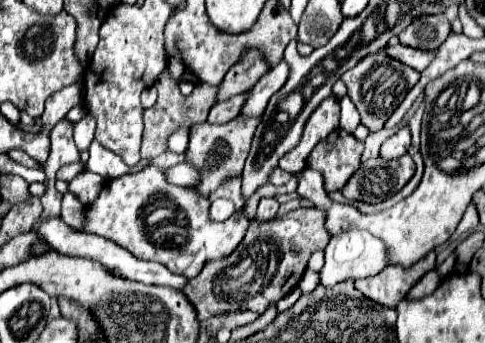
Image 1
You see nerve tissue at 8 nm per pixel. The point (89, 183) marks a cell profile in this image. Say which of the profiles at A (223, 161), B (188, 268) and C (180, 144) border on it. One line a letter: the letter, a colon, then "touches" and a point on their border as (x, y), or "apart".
A: apart
B: touches (97, 196)
C: apart

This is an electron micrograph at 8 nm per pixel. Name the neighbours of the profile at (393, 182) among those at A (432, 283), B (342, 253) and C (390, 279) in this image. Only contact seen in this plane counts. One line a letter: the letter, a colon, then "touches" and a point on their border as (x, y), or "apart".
A: apart
B: apart
C: apart

